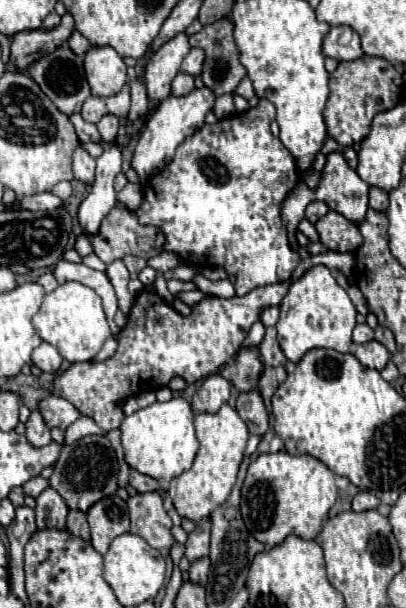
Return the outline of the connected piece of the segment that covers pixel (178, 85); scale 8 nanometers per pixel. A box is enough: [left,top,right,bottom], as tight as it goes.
[171,72,195,96]

